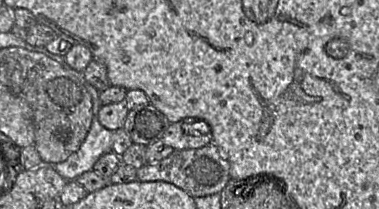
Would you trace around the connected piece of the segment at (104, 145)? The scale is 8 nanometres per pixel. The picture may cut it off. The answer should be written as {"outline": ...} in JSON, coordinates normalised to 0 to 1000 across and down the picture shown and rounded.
{"outline":[[[248,560],[211,708],[172,770],[135,794],[174,861],[198,861],[216,828],[240,818],[253,770],[293,718],[296,627],[272,608],[256,560]]]}

